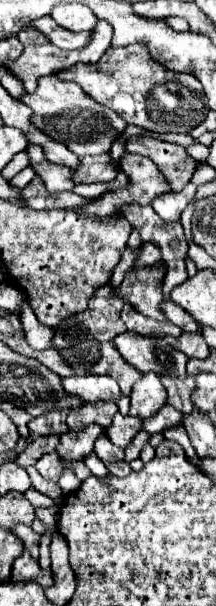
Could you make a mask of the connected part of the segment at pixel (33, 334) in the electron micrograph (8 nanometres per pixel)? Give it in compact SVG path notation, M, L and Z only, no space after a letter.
M26 302L22 306L22 312L20 312L20 322L22 322L22 328L26 332L26 338L28 338L28 344L36 350L46 350L46 348L54 348L52 344L52 338L54 338L54 330L52 328L46 328L44 324L40 324L30 308L30 304Z

